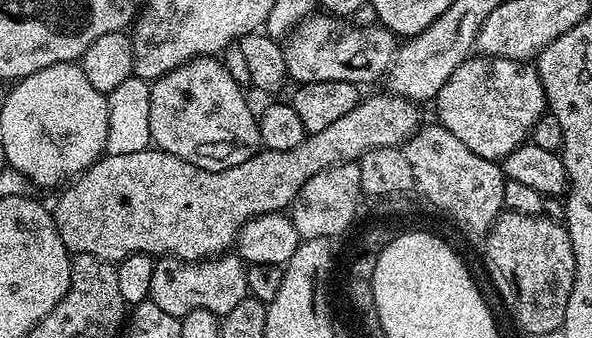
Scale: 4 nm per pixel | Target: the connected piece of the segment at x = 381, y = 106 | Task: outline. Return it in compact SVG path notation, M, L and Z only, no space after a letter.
M390 92L376 94L373 98L365 97L353 110L346 112L342 120L334 120L334 124L322 132L305 136L298 148L290 148L290 152L261 149L253 153L250 160L222 172L203 170L194 162L182 160L178 154L166 154L155 148L129 155L106 154L97 158L94 165L59 191L61 194L56 198L56 206L51 207L52 220L62 244L72 256L85 254L113 264L133 254L181 258L183 262L215 258L235 243L240 227L250 219L287 211L310 176L346 162L359 163L366 152L401 146L408 141L422 125L420 110L417 103L398 98Z

